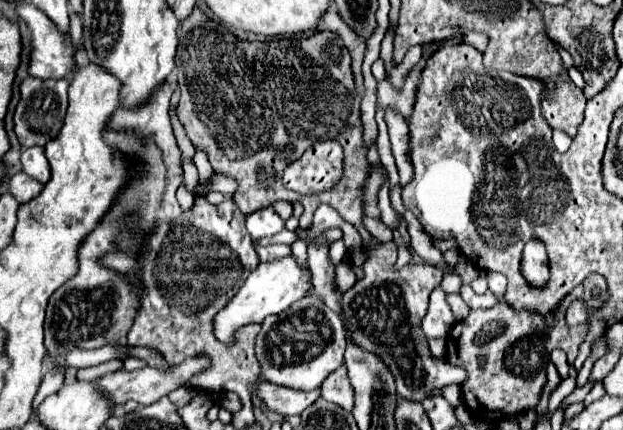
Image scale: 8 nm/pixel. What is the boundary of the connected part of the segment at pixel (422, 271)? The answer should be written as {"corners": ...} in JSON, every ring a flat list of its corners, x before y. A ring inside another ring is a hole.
{"corners":[[394,241,368,243,364,249,368,251,362,263,364,277,358,279,356,285,342,295,344,323,352,339,360,347,376,353,388,365,396,377,396,389,402,399,420,403,422,399,432,397,432,391,444,387,446,383,466,383,466,371,462,367,454,367,452,363,446,363,446,357,434,357,430,353,428,339,422,331,422,319,428,311,428,297,432,289,442,281,444,273,438,267,414,261,402,269,396,269,392,259,396,259,398,247],[398,323,402,337,398,337]]}

